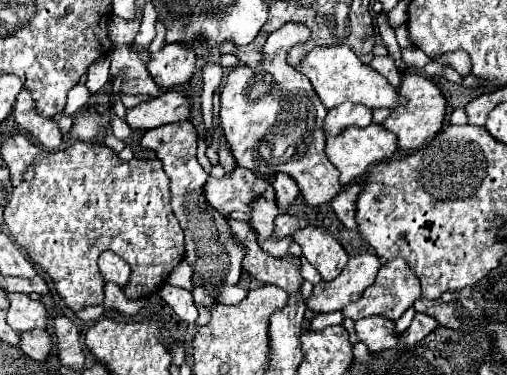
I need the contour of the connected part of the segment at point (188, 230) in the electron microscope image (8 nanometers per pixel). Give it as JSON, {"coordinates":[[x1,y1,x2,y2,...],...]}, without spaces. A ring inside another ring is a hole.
{"coordinates":[[184,121,184,123,162,125,156,127,154,131,146,131,146,135,140,139,140,145,156,151,158,159,164,165,166,175,170,177,170,195,172,195,170,205,180,221,180,227,186,233,184,259,194,271,192,285,204,287,214,297,222,285,238,285,246,247,242,247,242,243,238,243,238,239,230,231,228,217,212,209,206,201,204,185,208,173,202,169,202,165,196,159,196,139,198,137,192,123]]}

